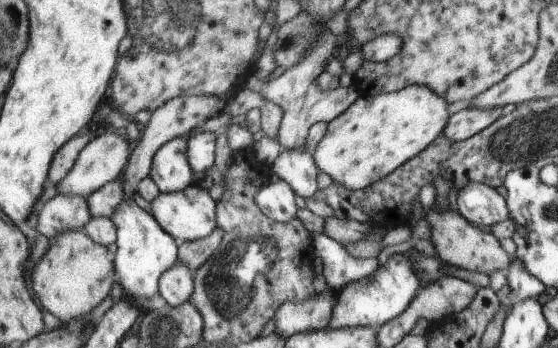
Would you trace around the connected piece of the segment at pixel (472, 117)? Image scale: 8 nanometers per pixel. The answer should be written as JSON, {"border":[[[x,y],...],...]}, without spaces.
{"border":[[[496,106],[492,110],[480,110],[480,108],[465,108],[456,112],[449,118],[444,134],[454,142],[472,138],[481,130],[488,128],[500,118],[502,107]]]}

